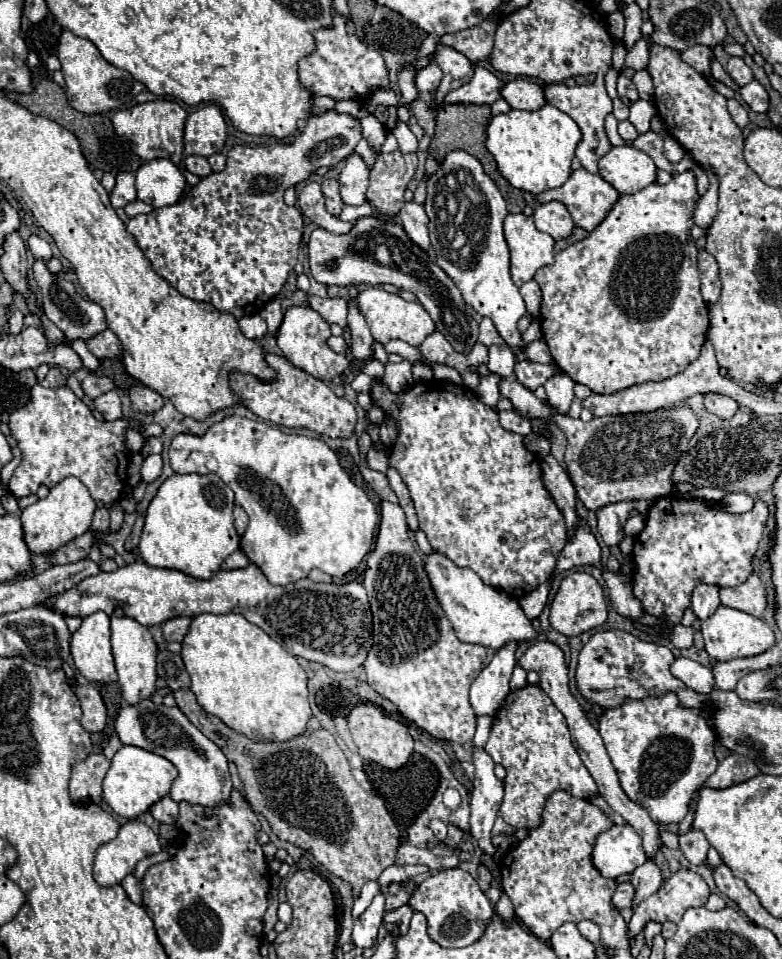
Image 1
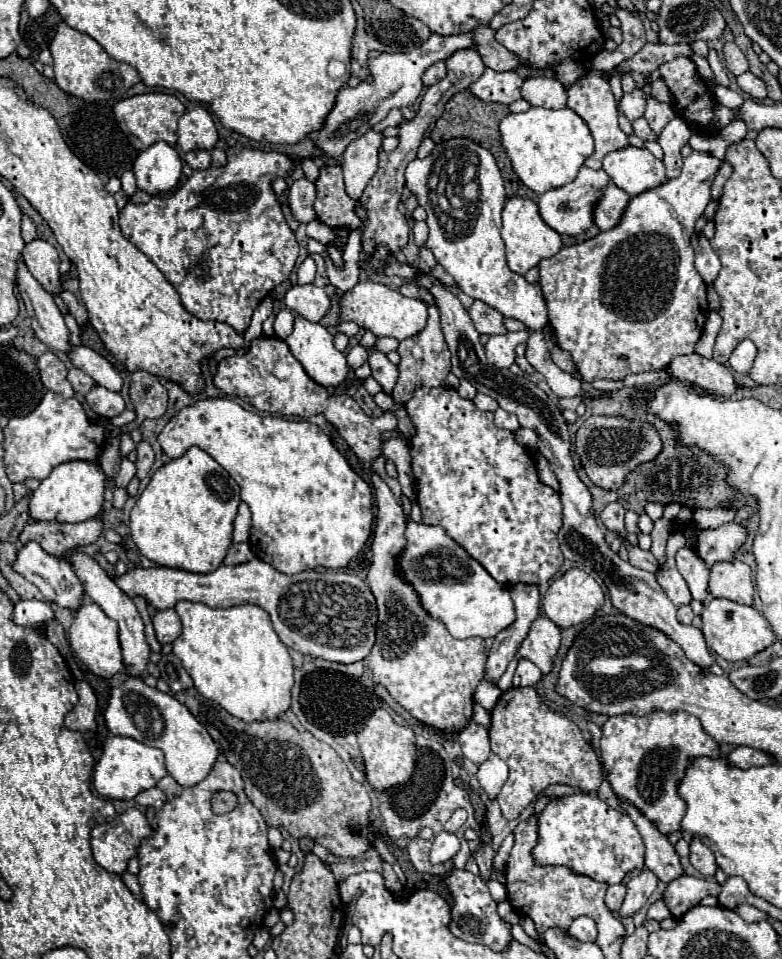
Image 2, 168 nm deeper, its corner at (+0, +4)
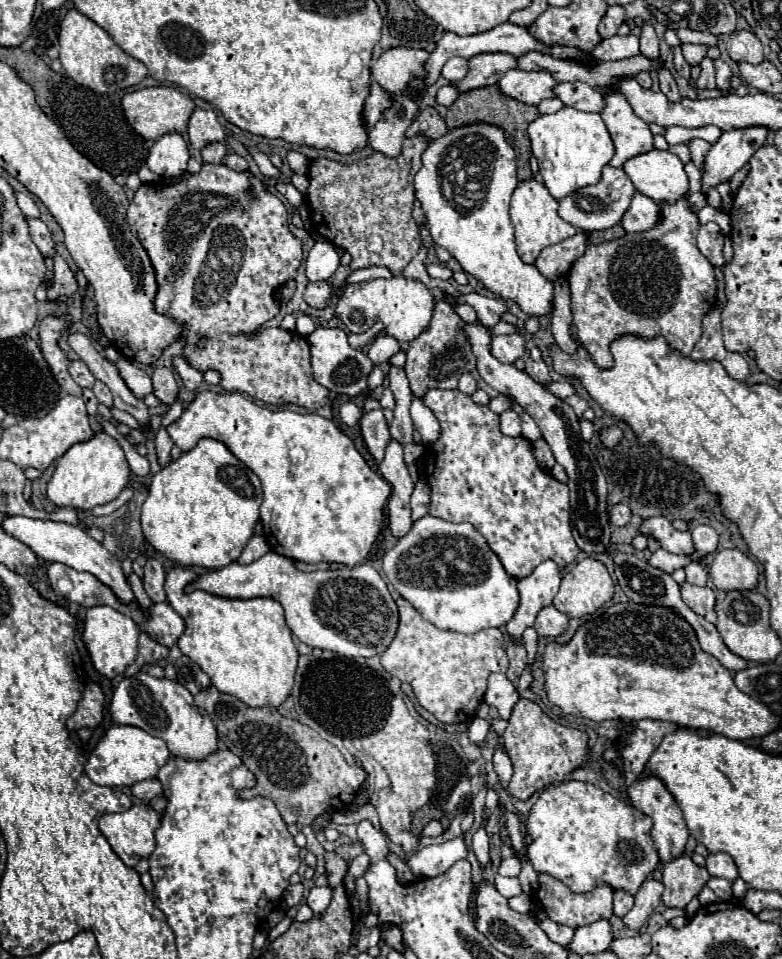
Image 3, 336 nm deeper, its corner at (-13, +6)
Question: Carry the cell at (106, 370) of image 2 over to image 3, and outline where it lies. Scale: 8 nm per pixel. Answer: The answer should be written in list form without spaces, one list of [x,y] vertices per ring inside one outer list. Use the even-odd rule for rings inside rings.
[[[121,359],[119,363],[115,363],[115,367],[119,369],[119,375],[123,377],[123,381],[125,381],[127,387],[133,391],[135,397],[143,399],[145,395],[153,393],[151,377],[149,377],[143,369],[135,367],[135,365],[133,365],[131,361],[127,361],[127,359]]]

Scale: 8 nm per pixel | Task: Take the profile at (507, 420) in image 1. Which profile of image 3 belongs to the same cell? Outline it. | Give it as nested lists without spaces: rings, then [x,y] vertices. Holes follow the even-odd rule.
[[[507,409],[503,411],[501,415],[501,433],[507,435],[507,437],[519,437],[521,435],[521,423],[519,423],[519,415],[513,411],[513,409]]]

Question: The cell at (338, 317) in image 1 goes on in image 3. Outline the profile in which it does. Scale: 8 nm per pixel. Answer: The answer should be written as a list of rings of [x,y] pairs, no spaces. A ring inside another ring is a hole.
[[[317,281],[317,283],[307,283],[303,299],[311,305],[311,307],[325,307],[331,299],[331,287],[327,285],[327,281]]]

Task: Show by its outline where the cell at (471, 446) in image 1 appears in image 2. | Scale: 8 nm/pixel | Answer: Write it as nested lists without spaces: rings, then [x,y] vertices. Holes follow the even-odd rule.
[[[452,387],[416,389],[412,399],[406,403],[406,411],[414,425],[408,445],[422,523],[444,527],[450,539],[464,547],[472,559],[476,559],[498,583],[506,587],[514,587],[516,583],[548,583],[564,561],[556,539],[556,533],[562,527],[562,505],[558,493],[538,481],[536,465],[528,449],[516,443],[514,433],[498,429],[490,411],[478,409],[474,401],[460,397]]]

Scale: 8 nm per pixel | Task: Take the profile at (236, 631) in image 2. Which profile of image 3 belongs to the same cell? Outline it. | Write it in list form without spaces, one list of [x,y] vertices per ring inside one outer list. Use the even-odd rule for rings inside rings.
[[[173,565],[165,577],[165,593],[169,605],[183,617],[185,631],[179,637],[177,645],[183,655],[191,657],[211,679],[211,683],[229,695],[239,697],[249,707],[279,707],[291,693],[295,667],[297,667],[297,649],[293,645],[291,629],[285,623],[283,607],[271,597],[255,597],[255,599],[229,599],[217,597],[207,591],[195,589],[185,593],[185,587],[197,579],[197,573],[189,571],[183,565]]]

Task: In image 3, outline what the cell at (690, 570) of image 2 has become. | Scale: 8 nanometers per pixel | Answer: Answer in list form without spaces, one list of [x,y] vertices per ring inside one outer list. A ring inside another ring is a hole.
[[[649,517],[643,519],[639,533],[659,541],[661,549],[669,553],[693,553],[693,541],[689,531],[677,531],[667,517]]]

